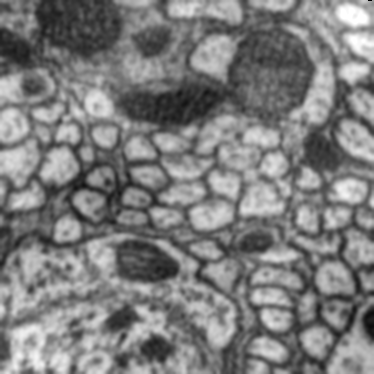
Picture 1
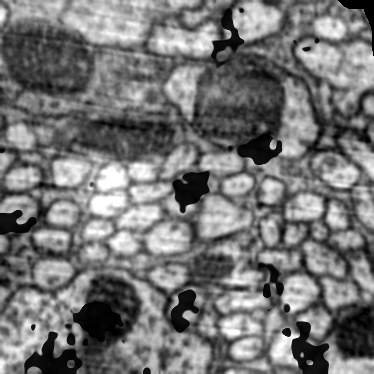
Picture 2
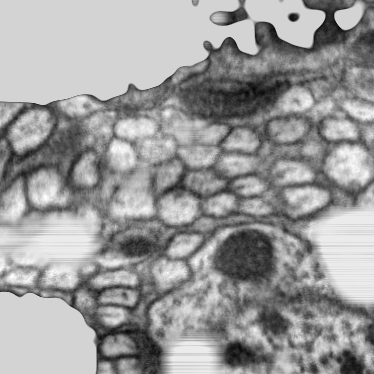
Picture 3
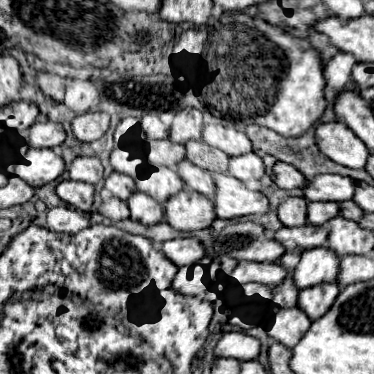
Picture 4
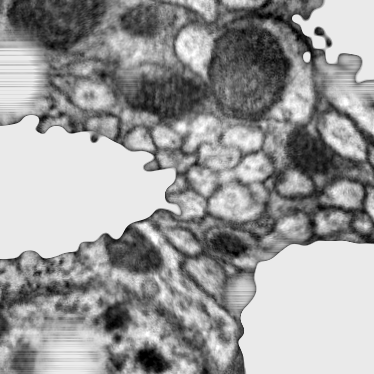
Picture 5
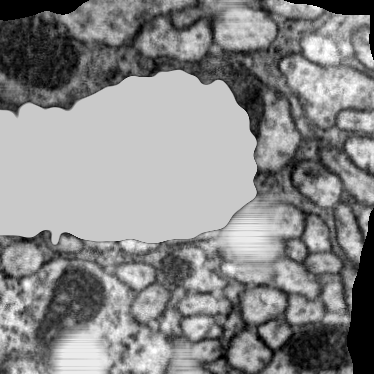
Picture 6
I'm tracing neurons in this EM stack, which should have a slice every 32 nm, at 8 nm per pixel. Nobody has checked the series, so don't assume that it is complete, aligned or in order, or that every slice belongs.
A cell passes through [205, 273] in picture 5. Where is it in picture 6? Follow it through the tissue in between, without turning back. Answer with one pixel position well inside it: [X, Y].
[149, 304]

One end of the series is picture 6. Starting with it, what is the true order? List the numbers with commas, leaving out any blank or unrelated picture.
6, 2, 4, 3, 1, 5

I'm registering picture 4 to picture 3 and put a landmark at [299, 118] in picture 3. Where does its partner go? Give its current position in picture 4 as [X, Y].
[82, 117]

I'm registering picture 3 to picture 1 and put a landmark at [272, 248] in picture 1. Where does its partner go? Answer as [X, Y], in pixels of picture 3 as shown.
[117, 254]

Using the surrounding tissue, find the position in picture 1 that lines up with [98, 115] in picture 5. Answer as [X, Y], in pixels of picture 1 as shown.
[104, 124]

